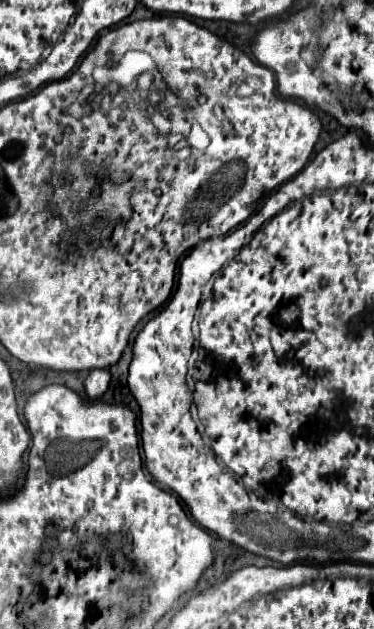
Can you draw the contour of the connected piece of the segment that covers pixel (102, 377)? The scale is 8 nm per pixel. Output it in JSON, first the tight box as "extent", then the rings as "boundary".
{"extent":[85,370,111,400],"boundary":[[[91,370],[91,374],[85,380],[87,398],[91,398],[91,400],[99,398],[109,388],[109,380],[111,380],[109,370]]]}

